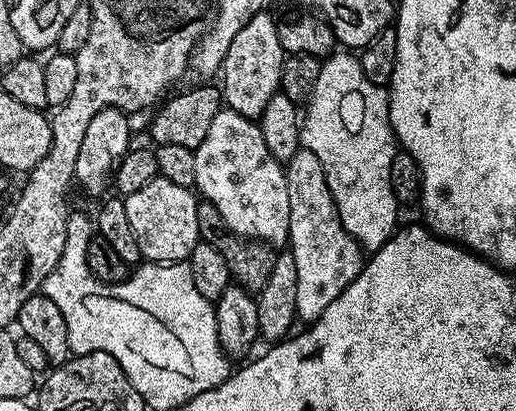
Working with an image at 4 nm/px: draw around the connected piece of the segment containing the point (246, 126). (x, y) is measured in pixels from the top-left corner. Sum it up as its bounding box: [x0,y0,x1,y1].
[194,109,291,249]

